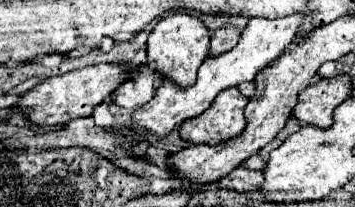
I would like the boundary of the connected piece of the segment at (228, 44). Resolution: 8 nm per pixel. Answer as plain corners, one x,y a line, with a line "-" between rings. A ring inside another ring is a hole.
233,17
227,27
221,27
221,29
215,31
215,35
211,37
211,51
209,51
209,55
217,57
217,55
221,55
225,51
231,51
237,45
239,35
243,31
241,21
243,21
241,17

